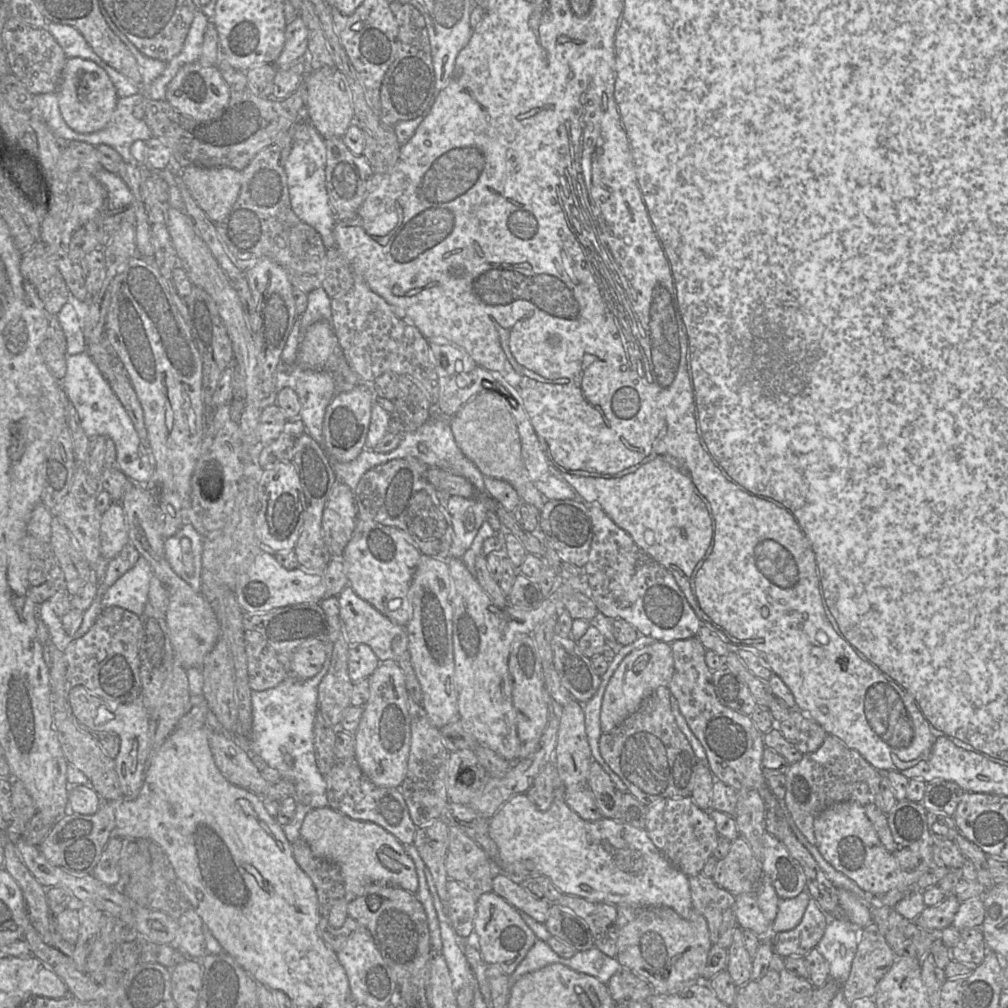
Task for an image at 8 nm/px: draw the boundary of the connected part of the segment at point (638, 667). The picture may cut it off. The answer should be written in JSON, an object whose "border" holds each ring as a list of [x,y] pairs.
{"border":[[[654,642],[627,654],[611,676],[603,693],[600,711],[602,732],[614,730],[633,714],[654,690],[661,686],[667,687],[673,673],[674,659],[669,643]]]}

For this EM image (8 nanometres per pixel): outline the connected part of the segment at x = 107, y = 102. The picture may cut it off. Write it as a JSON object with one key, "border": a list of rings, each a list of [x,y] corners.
{"border":[[[81,58],[67,59],[56,93],[64,121],[80,134],[90,134],[105,128],[119,99],[106,71],[94,62]]]}

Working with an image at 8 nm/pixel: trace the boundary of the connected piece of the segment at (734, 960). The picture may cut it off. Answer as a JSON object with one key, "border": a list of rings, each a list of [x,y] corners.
{"border":[[[737,928],[734,931],[732,944],[727,949],[728,965],[726,971],[738,987],[750,980],[753,967],[753,958],[744,945],[743,930]]]}

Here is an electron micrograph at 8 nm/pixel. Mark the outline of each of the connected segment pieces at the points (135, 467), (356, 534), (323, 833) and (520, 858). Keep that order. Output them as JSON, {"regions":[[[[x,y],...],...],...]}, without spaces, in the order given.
{"regions":[[[[87,352],[67,355],[66,366],[66,374],[60,382],[78,414],[85,433],[90,438],[98,436],[109,437],[116,447],[115,468],[137,485],[146,484],[154,470],[154,460],[151,451],[149,447],[142,445],[129,415],[114,394],[109,383],[102,376]]],[[[357,519],[352,537],[345,547],[342,560],[348,584],[356,594],[370,603],[393,623],[405,626],[411,616],[409,590],[421,552],[394,527],[371,519]]],[[[329,807],[313,809],[303,820],[300,839],[307,843],[315,856],[329,860],[339,867],[345,883],[344,899],[347,902],[362,896],[369,886],[375,884],[394,885],[411,893],[416,893],[419,888],[413,860],[406,854],[397,838],[379,825],[353,820]]],[[[518,794],[507,801],[489,819],[489,836],[498,848],[500,871],[512,881],[547,877],[562,893],[578,896],[590,902],[614,905],[665,906],[688,919],[693,909],[689,877],[679,871],[654,845],[645,830],[609,818],[587,821],[578,816],[563,798],[555,798],[551,807],[541,811],[526,794]]]]}

